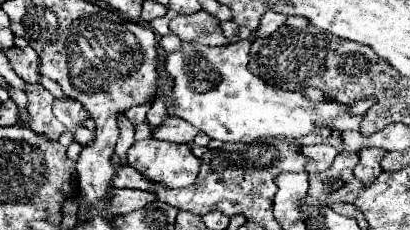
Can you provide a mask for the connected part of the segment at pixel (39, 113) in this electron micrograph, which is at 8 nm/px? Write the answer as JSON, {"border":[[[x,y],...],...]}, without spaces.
{"border":[[[27,85],[29,95],[29,115],[31,115],[31,129],[35,133],[43,133],[49,139],[59,139],[65,133],[65,125],[53,115],[53,101],[55,97],[41,85]]]}

